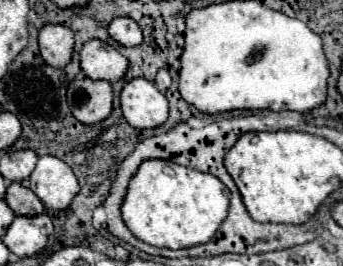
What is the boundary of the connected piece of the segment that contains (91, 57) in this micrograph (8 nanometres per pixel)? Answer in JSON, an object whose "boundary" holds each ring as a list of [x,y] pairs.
{"boundary":[[[91,39],[81,49],[81,69],[89,79],[105,79],[109,83],[121,79],[129,61],[109,43]]]}

